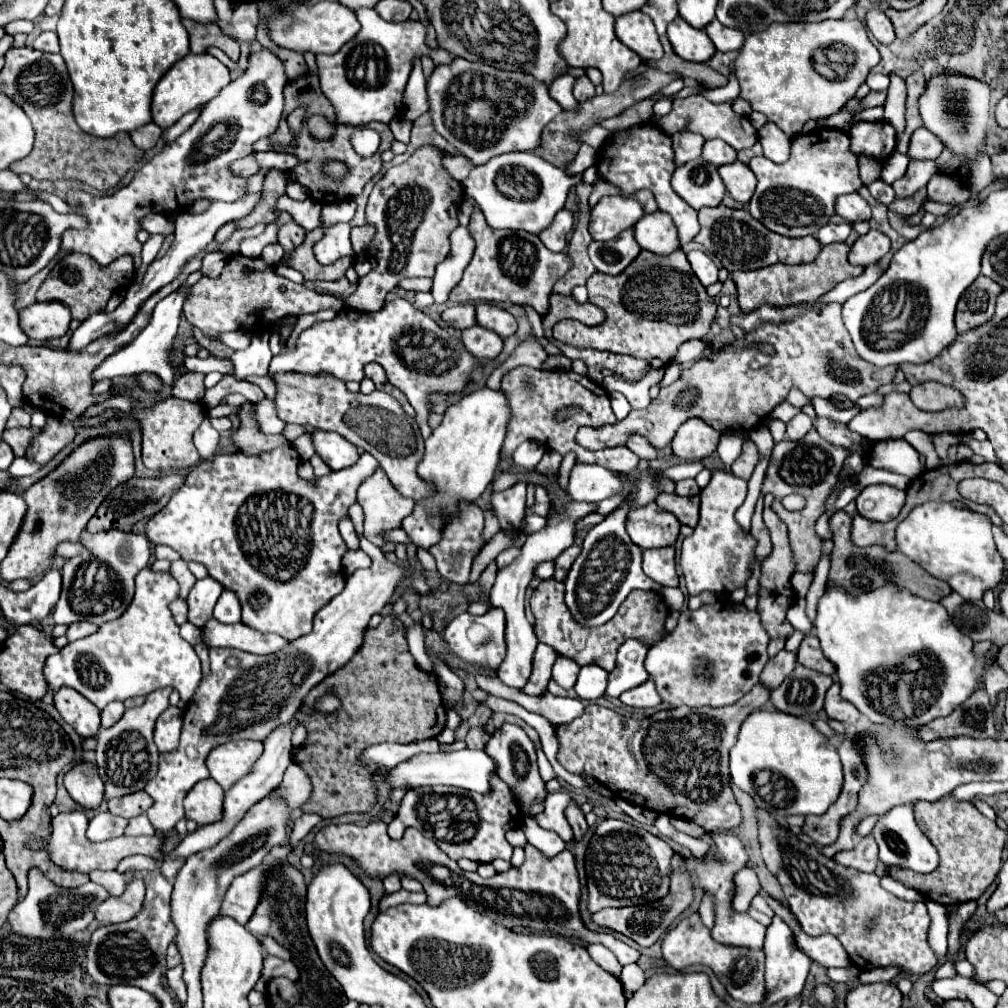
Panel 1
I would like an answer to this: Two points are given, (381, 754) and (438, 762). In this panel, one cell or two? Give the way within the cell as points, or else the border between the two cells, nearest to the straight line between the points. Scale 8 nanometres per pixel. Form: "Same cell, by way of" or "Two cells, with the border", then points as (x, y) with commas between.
Two cells, with the border (389, 771), (392, 768), (394, 768), (394, 766), (400, 765), (402, 762), (408, 761), (410, 758), (416, 757), (418, 754), (433, 754), (441, 752)

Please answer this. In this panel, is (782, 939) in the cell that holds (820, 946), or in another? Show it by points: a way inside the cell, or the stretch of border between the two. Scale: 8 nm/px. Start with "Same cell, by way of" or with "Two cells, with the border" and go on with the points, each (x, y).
Two cells, with the border (775, 916), (779, 916), (783, 921), (787, 922), (787, 925), (792, 929), (797, 947), (806, 956), (809, 956), (813, 963)

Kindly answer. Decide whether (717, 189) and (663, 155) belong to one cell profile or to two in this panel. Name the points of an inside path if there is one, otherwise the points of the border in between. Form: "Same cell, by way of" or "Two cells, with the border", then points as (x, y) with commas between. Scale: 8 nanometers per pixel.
Two cells, with the border (676, 166), (671, 179), (671, 185), (675, 193), (698, 212)

